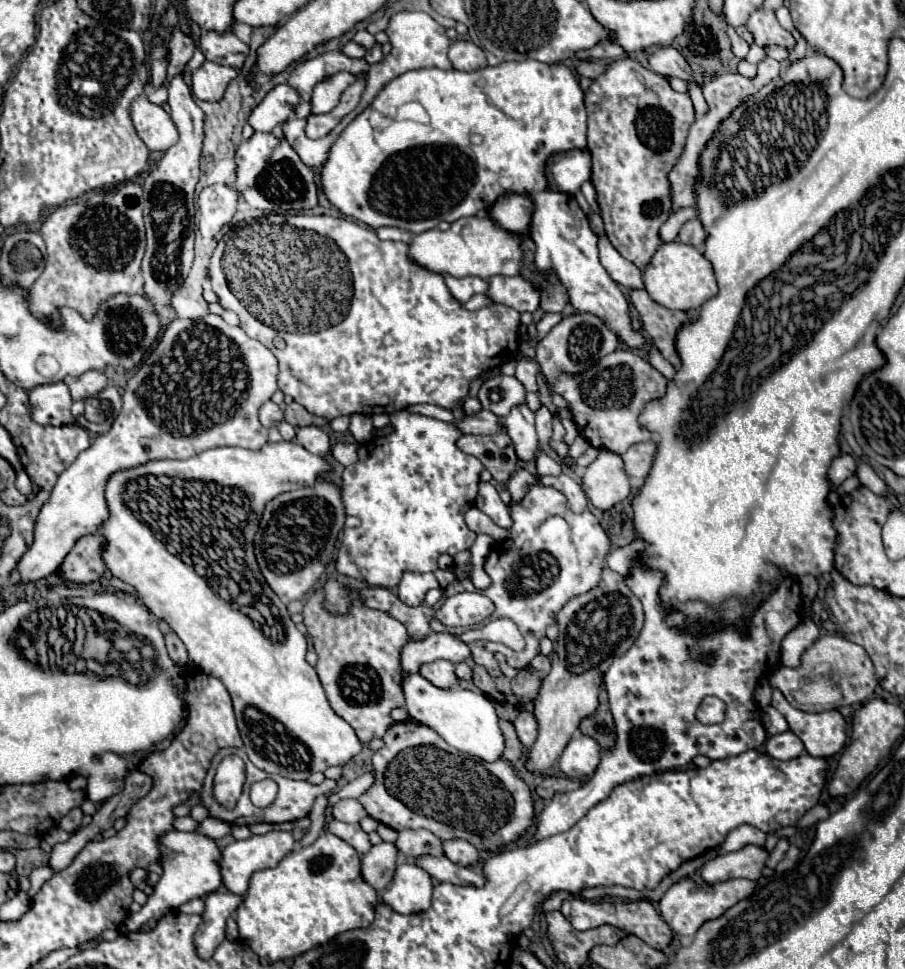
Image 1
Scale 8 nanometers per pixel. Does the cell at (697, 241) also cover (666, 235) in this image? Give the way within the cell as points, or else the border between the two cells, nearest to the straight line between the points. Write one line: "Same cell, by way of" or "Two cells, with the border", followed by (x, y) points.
Two cells, with the border (677, 239), (681, 227), (687, 221), (690, 221), (694, 218), (698, 218)

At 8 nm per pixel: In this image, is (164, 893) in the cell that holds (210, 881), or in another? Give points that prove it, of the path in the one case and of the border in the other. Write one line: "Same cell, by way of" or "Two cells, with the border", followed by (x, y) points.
Same cell, by way of (205, 872), (168, 889)

